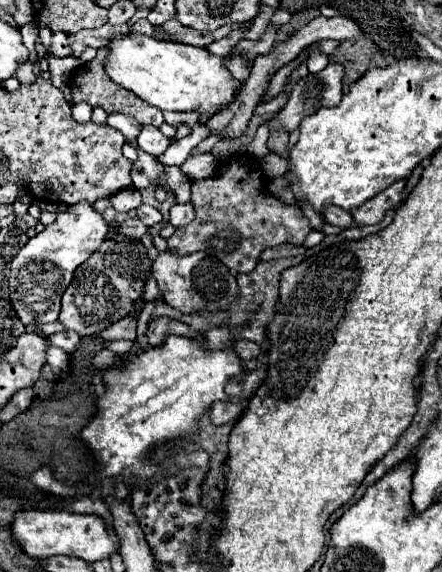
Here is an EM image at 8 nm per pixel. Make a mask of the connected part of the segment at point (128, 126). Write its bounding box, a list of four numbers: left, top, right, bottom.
[107,113,141,139]

